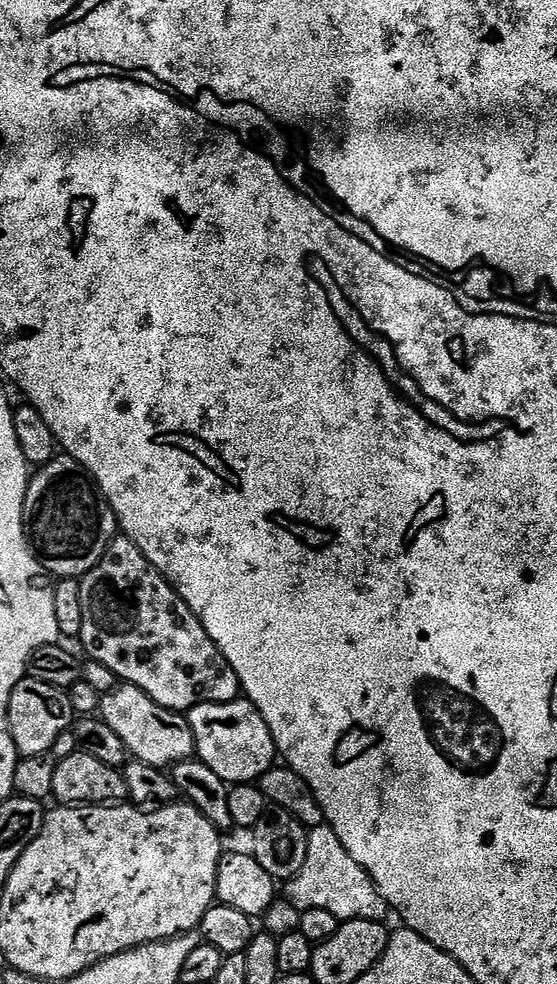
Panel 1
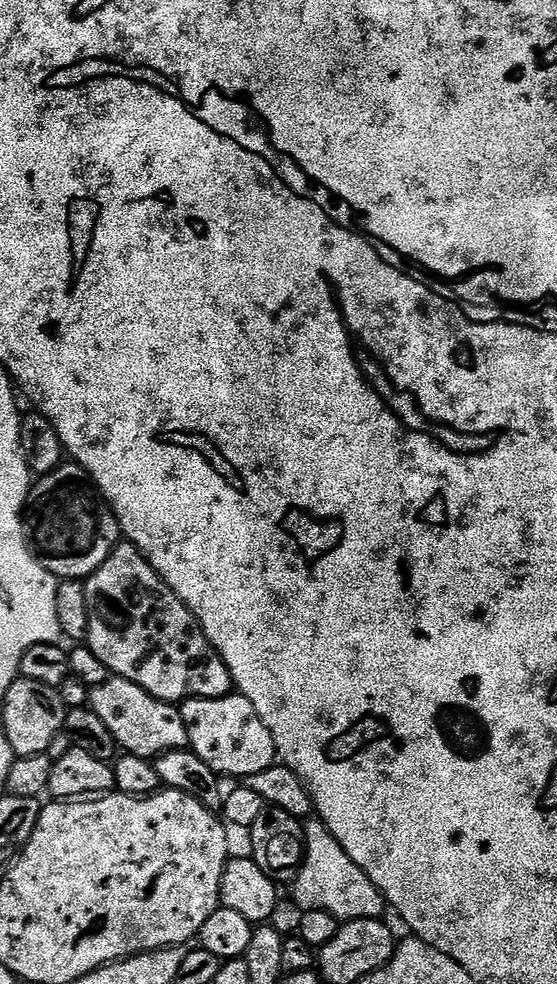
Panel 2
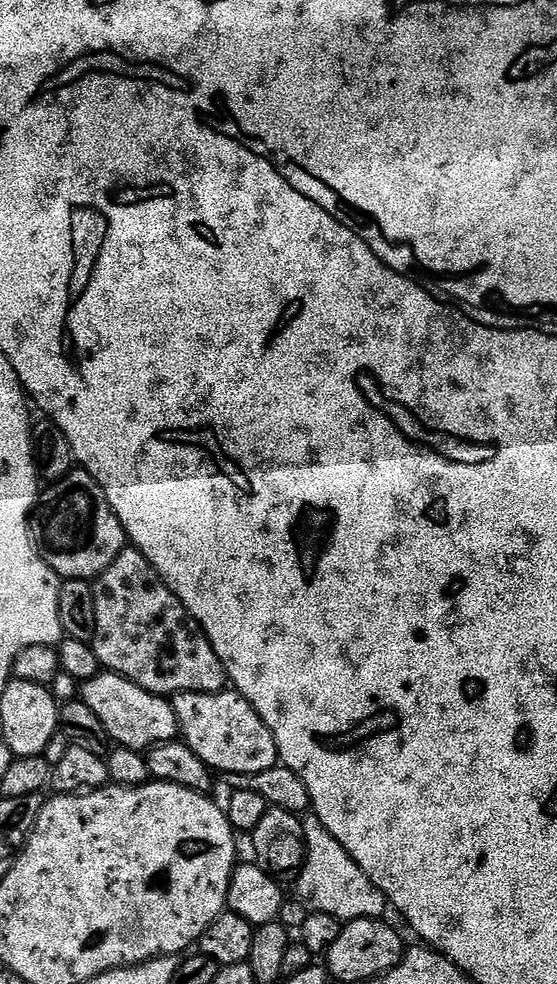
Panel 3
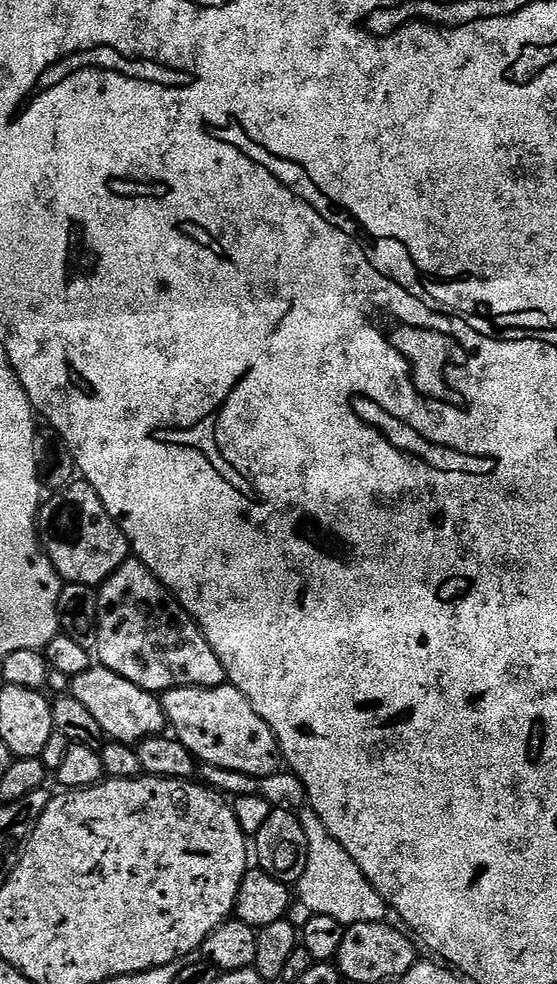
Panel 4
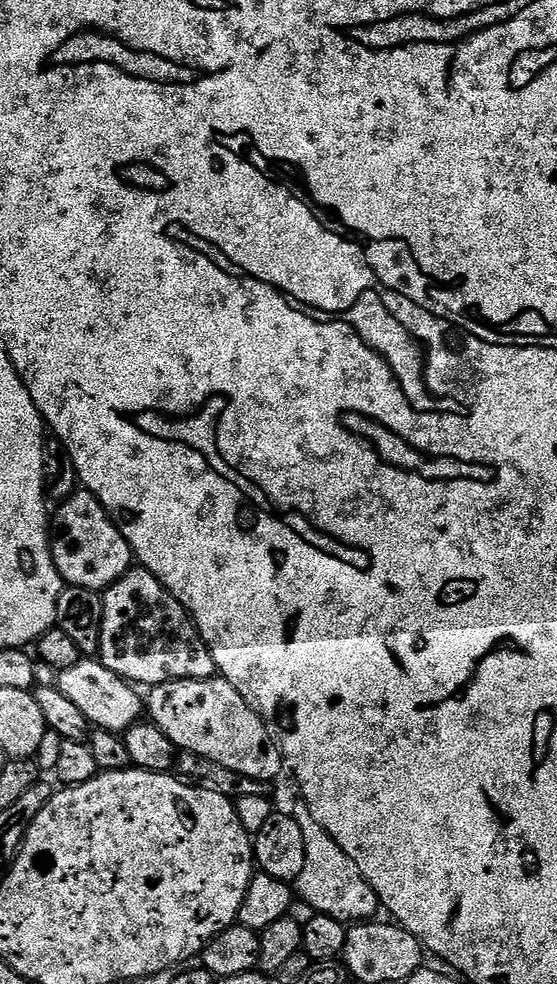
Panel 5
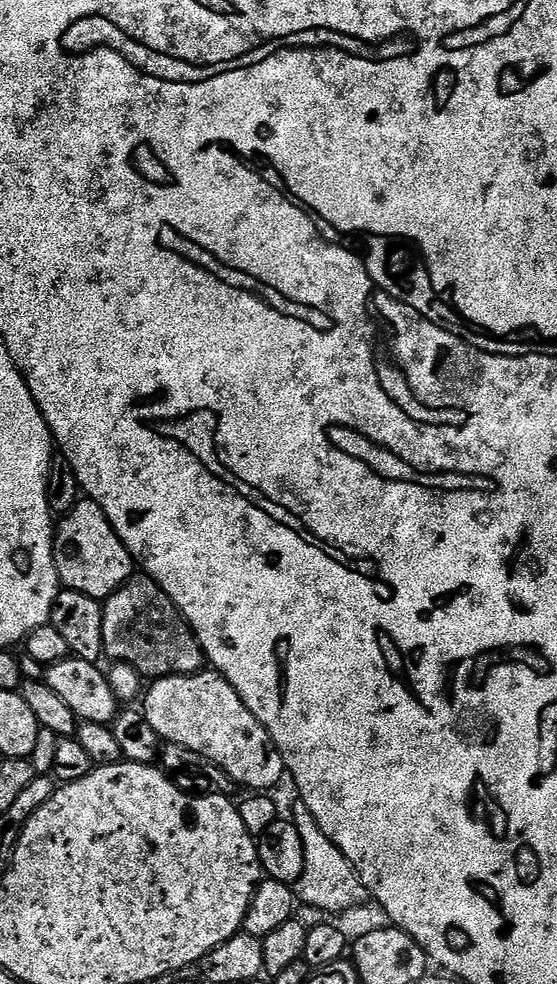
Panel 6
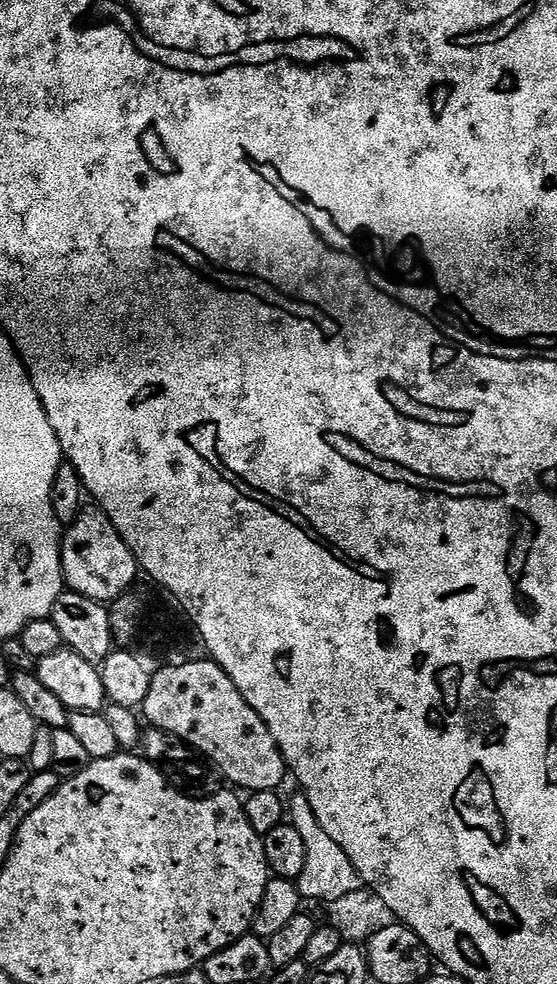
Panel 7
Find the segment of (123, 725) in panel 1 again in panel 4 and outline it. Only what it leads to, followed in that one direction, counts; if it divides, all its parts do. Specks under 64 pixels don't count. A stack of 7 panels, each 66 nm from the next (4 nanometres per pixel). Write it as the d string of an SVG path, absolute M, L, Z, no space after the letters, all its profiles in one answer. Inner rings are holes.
M94 666L86 670L86 674L71 677L70 694L90 710L109 741L135 746L141 740L165 731L166 717L161 697L155 692L147 692L142 686L134 686L134 682L122 678L122 674L114 674L109 668Z

